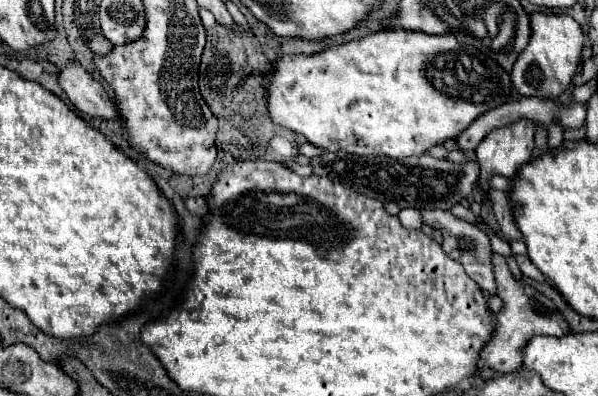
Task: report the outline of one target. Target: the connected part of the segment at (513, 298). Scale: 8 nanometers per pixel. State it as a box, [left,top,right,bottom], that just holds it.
[481,254,569,374]

